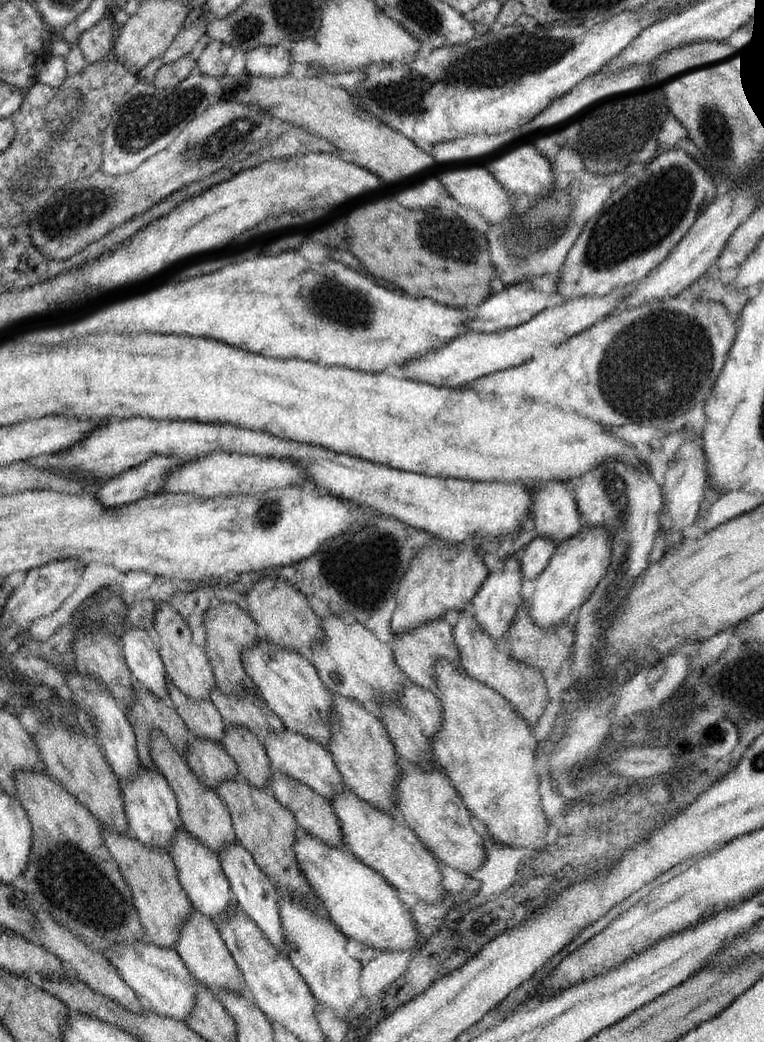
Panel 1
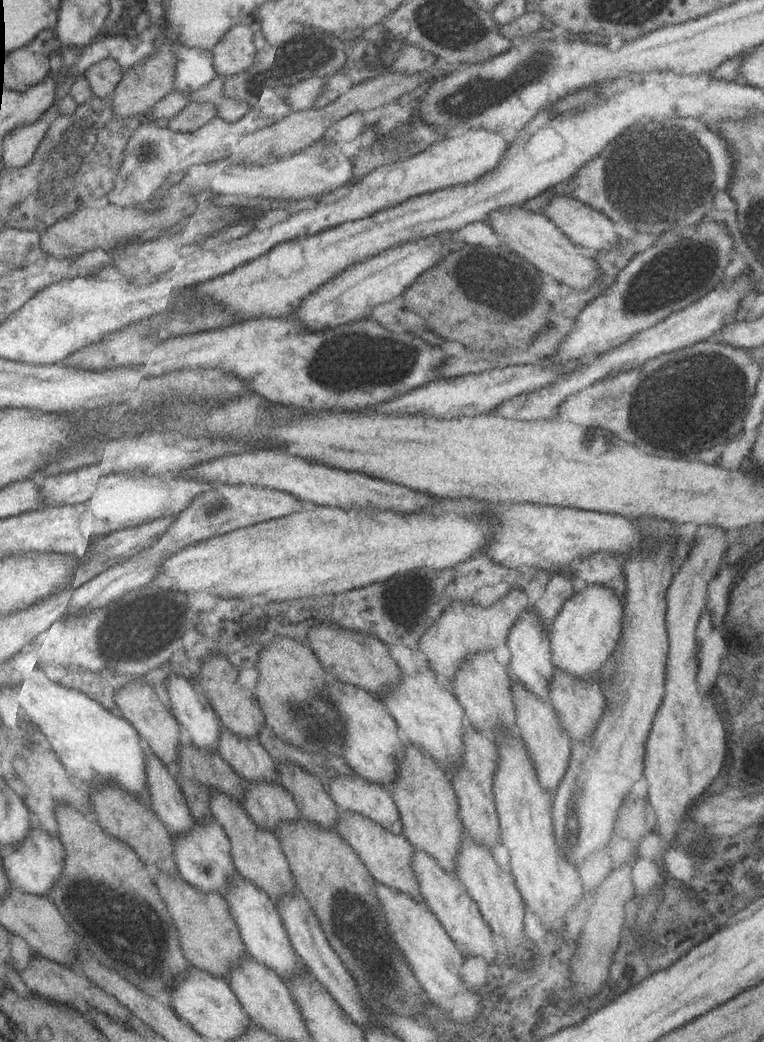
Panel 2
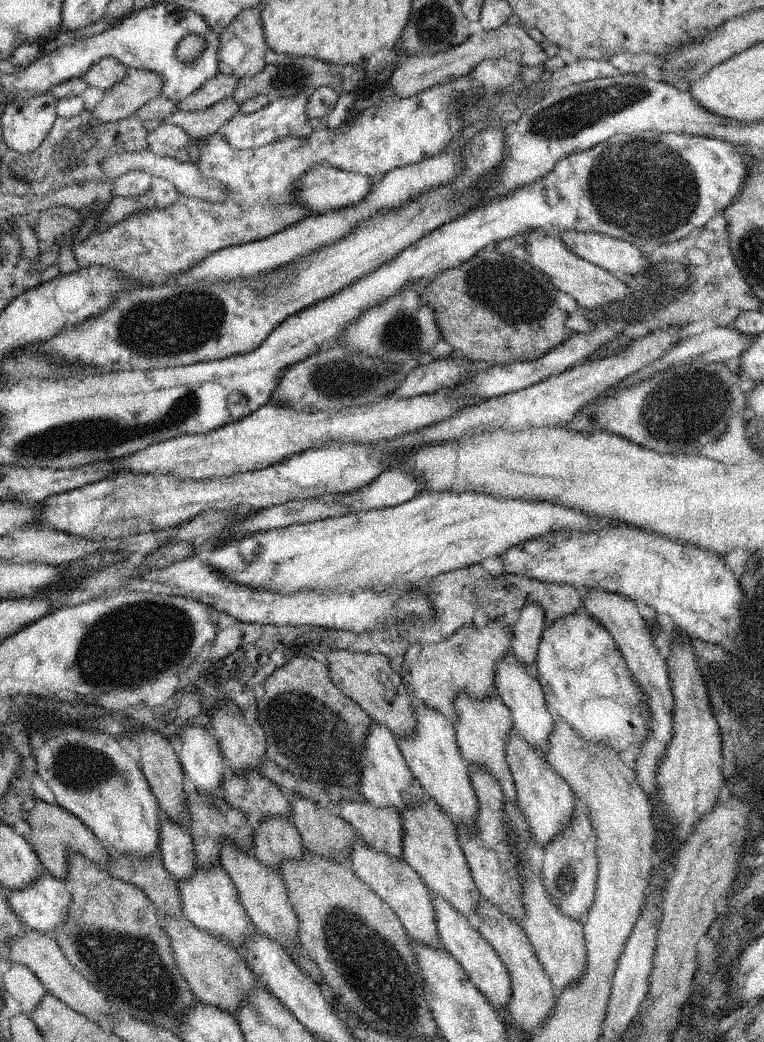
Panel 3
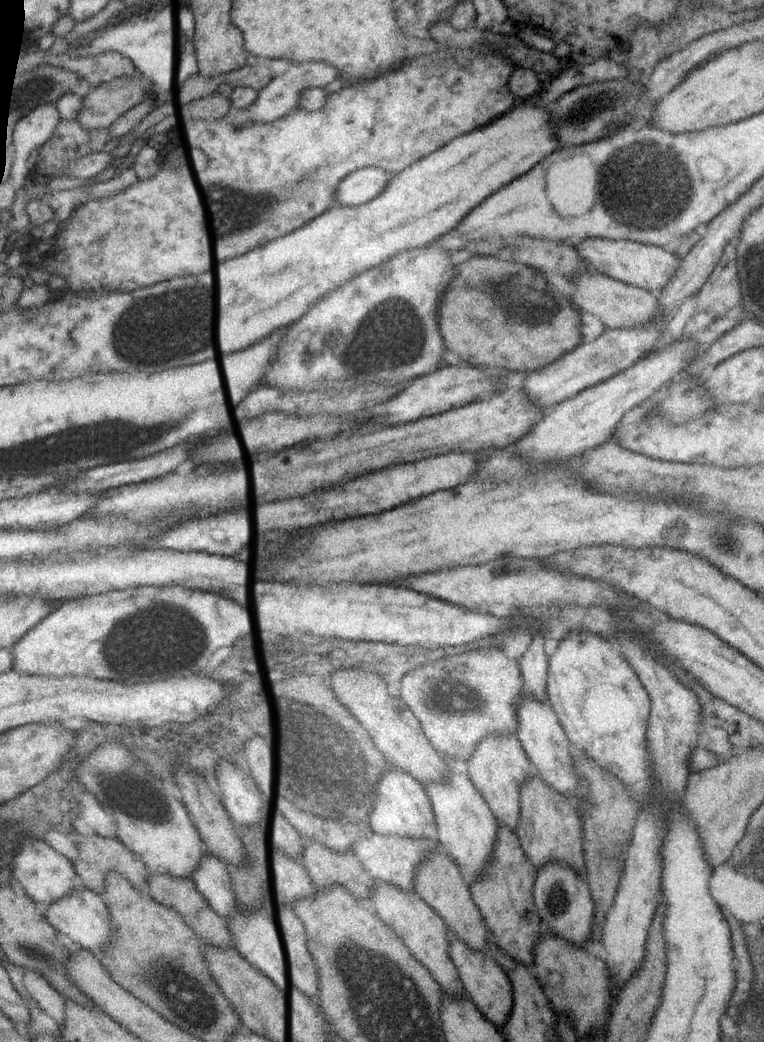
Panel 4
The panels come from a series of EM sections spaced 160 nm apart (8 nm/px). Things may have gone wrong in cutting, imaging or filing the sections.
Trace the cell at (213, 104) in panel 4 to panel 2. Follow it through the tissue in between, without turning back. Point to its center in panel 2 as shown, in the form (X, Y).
(196, 114)

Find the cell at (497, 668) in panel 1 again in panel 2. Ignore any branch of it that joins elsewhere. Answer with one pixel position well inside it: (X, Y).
(549, 746)

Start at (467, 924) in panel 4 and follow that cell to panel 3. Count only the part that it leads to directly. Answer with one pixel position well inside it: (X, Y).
(431, 848)

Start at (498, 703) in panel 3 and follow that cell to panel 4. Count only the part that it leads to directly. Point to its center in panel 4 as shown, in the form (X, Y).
(500, 767)

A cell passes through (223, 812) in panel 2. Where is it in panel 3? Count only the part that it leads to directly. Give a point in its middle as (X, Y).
(262, 890)

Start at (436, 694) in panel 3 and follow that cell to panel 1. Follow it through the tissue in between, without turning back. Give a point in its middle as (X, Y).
(433, 586)

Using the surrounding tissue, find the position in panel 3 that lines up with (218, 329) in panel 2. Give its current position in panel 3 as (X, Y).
(215, 343)

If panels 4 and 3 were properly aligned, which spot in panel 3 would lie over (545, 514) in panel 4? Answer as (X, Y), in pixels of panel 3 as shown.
(548, 510)

